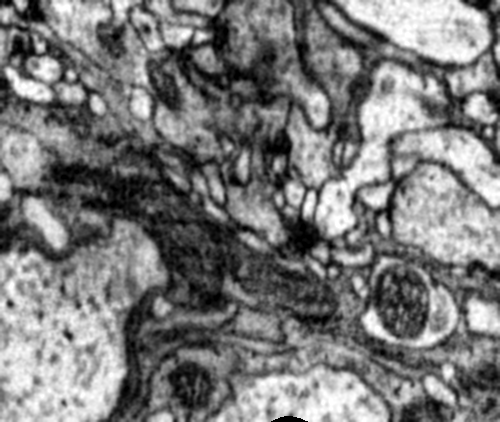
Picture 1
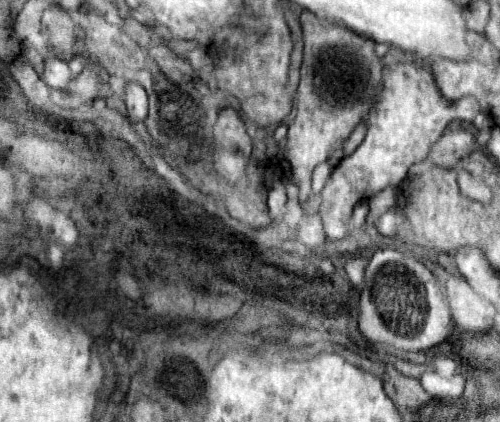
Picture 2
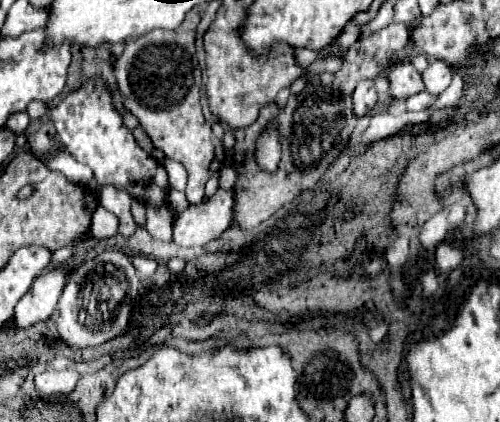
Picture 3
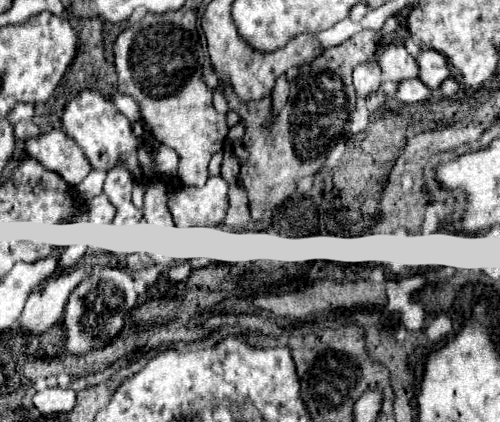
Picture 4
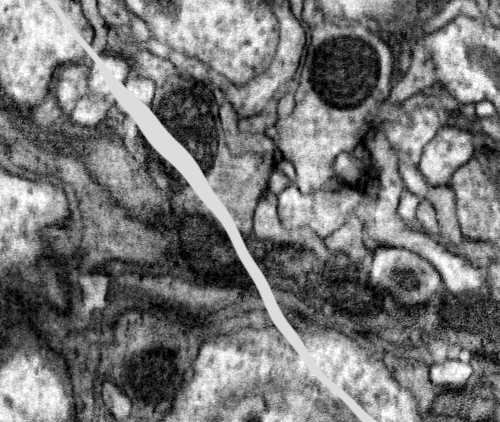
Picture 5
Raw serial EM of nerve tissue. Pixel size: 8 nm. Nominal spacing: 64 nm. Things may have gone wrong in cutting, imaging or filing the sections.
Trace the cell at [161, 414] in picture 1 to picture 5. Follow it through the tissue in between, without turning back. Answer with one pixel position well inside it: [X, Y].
[119, 406]

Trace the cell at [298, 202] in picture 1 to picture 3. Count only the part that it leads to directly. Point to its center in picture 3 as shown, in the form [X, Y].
[177, 201]

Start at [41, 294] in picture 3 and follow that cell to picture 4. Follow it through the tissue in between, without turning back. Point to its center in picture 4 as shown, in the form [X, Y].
[43, 308]

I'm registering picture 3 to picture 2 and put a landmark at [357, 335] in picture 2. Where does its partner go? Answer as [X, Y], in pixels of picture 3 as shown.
[142, 335]

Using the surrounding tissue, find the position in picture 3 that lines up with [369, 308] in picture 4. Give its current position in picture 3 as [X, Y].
[369, 300]

